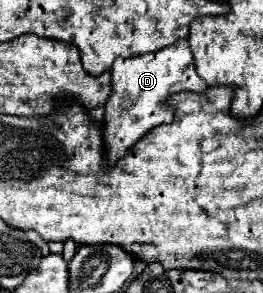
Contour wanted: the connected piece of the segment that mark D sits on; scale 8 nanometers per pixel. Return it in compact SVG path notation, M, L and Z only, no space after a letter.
M177 41L171 47L165 47L157 53L145 53L141 57L117 59L111 67L113 91L105 103L103 117L103 145L105 159L115 163L123 157L145 133L161 123L171 123L175 109L168 106L167 99L179 91L205 91L207 83L195 73L193 55L187 41Z

